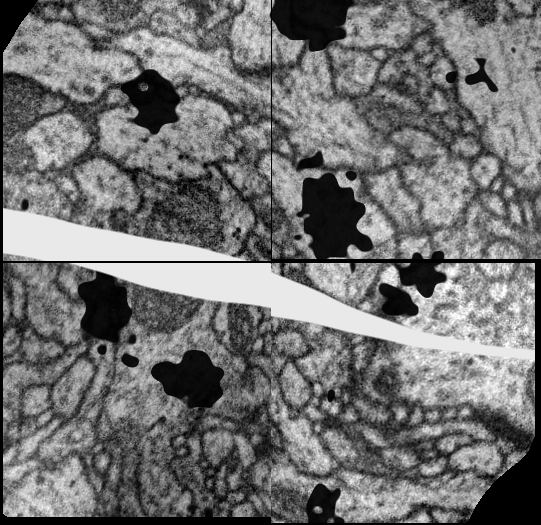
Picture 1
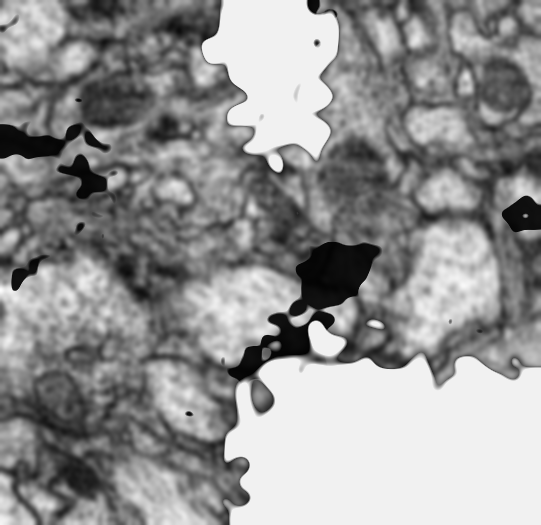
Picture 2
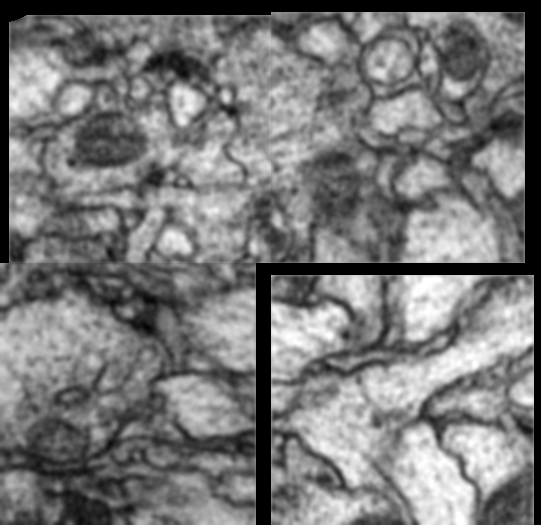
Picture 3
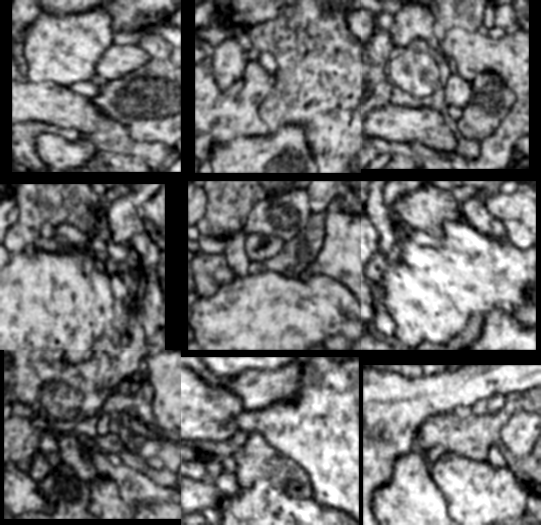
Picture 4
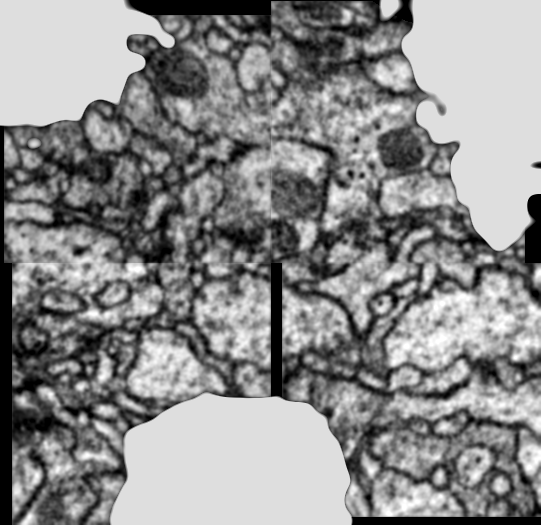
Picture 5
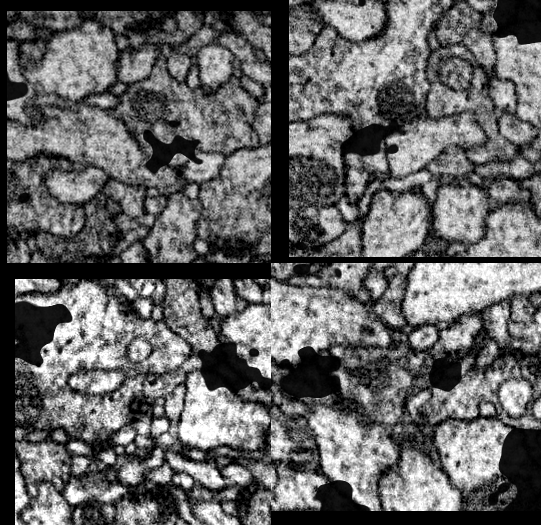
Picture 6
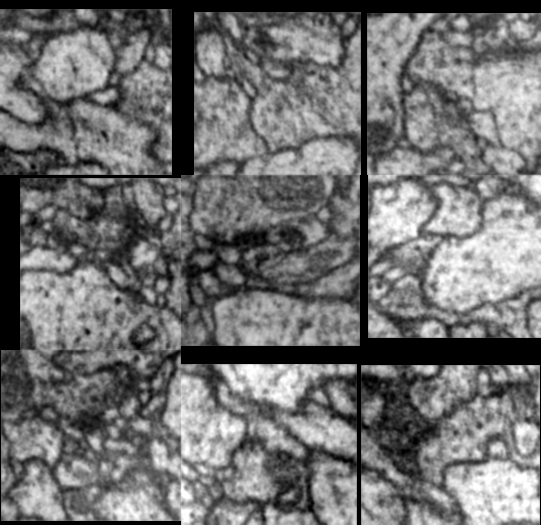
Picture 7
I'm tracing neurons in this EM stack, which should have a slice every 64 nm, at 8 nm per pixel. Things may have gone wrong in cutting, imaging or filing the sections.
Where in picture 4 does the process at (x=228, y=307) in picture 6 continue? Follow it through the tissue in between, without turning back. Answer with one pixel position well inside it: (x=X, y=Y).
(x=212, y=273)

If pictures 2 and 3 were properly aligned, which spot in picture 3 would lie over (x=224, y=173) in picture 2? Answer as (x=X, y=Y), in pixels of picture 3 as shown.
(x=218, y=219)

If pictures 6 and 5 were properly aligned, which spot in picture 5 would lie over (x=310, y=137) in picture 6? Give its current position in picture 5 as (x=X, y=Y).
(x=307, y=157)

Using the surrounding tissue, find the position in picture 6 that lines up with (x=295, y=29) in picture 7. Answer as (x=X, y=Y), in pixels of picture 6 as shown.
(x=323, y=2)

